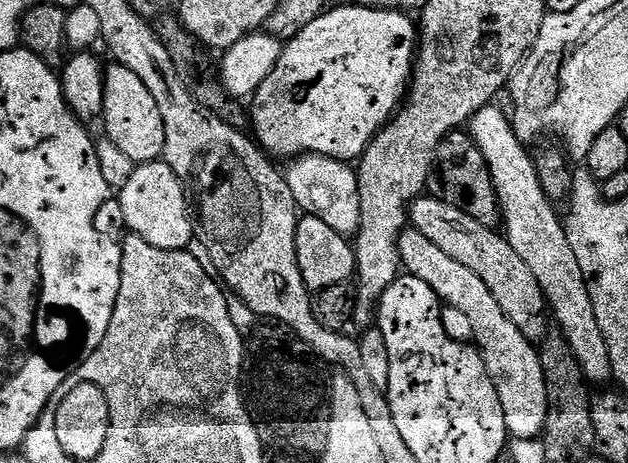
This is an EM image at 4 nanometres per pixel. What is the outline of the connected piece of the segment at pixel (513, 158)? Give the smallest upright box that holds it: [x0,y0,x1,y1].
[469,105,612,384]

